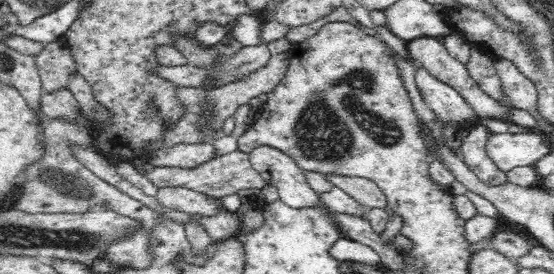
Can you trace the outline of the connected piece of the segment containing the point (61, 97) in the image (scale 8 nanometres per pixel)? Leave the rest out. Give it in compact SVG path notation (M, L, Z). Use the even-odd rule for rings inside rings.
M69 89L44 93L41 97L41 110L50 119L62 119L77 124L80 106Z

